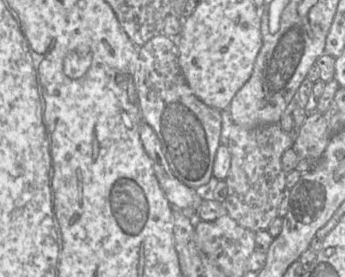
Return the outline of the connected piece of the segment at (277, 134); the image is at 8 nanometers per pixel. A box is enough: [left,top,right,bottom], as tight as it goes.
[221,111,295,232]

